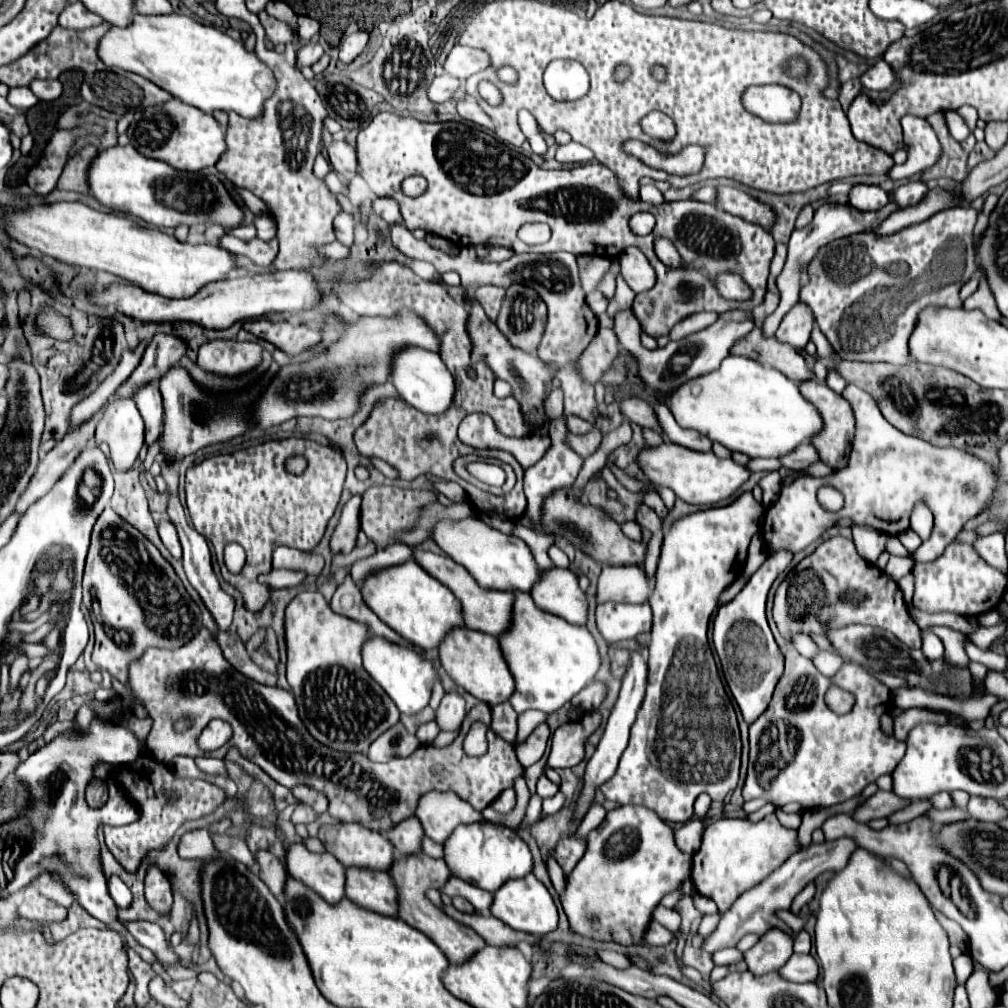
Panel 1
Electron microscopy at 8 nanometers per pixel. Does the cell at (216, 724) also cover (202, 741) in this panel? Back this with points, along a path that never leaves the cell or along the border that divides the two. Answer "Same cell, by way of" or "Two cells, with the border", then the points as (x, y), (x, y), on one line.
Same cell, by way of (211, 738)

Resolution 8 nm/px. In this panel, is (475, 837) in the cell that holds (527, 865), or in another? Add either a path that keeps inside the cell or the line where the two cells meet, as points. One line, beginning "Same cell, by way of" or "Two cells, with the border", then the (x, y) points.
Same cell, by way of (475, 855)

